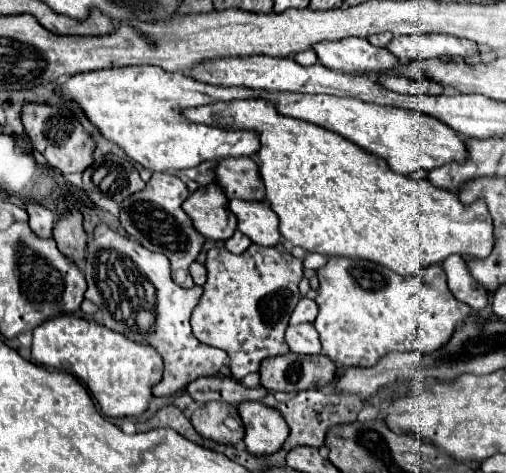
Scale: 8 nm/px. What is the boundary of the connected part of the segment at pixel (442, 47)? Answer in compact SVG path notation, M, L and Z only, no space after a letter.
M403 35L389 41L391 51L401 63L431 57L467 57L477 53L477 43L453 35Z

